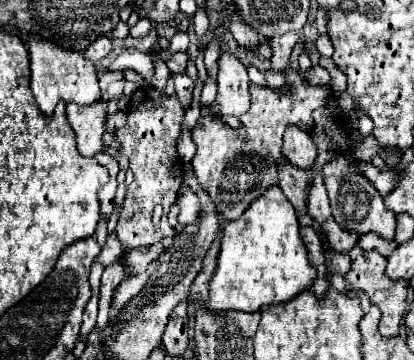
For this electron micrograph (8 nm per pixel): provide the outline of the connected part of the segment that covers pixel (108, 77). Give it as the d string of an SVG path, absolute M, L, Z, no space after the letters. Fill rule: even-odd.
M98 68L98 80L100 80L100 88L102 88L102 92L106 92L108 90L108 86L112 84L112 82L116 82L116 80L122 80L124 76L122 76L122 72L106 72L104 68Z

